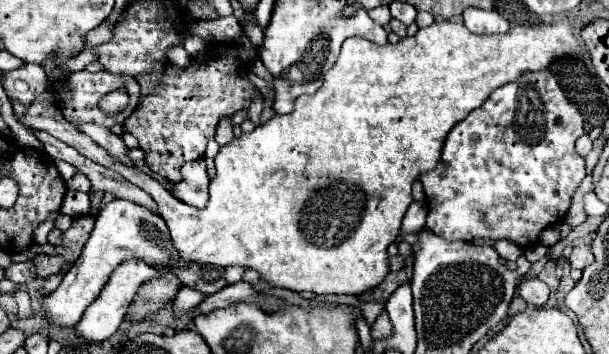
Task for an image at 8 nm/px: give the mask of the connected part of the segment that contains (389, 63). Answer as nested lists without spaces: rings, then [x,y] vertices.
[[[568,19],[556,21],[556,23],[538,23],[538,25],[514,25],[510,29],[510,33],[504,35],[474,35],[470,33],[462,23],[452,23],[452,21],[436,21],[426,29],[420,29],[414,37],[406,37],[400,39],[396,45],[386,43],[386,45],[374,45],[368,39],[362,37],[350,37],[344,41],[342,45],[342,53],[336,61],[336,65],[324,75],[324,85],[310,97],[298,97],[294,103],[294,111],[288,115],[274,115],[270,121],[266,121],[264,125],[258,125],[252,133],[242,133],[242,137],[234,137],[232,143],[224,145],[218,153],[216,161],[216,177],[210,183],[210,197],[204,209],[196,209],[190,207],[182,201],[178,201],[168,189],[164,189],[156,179],[152,179],[150,175],[146,175],[144,171],[132,169],[130,165],[122,163],[122,161],[114,161],[114,157],[110,157],[98,143],[94,143],[88,135],[84,135],[82,131],[74,129],[74,125],[66,123],[62,113],[58,113],[56,101],[54,97],[44,91],[40,93],[26,115],[18,117],[20,123],[24,123],[30,129],[36,131],[46,131],[52,137],[68,143],[70,147],[74,147],[76,151],[80,151],[84,157],[116,171],[122,173],[122,177],[126,177],[130,183],[134,183],[136,187],[144,189],[156,203],[158,203],[158,215],[166,221],[174,249],[178,251],[180,257],[180,267],[188,267],[192,263],[196,265],[220,265],[220,267],[228,267],[228,265],[242,265],[242,267],[252,267],[260,273],[262,279],[266,279],[268,283],[276,285],[276,287],[284,287],[290,291],[310,291],[316,295],[326,295],[326,293],[346,293],[346,295],[360,295],[376,285],[380,285],[380,281],[388,275],[390,271],[390,263],[388,263],[388,245],[398,237],[400,227],[402,227],[402,219],[410,207],[412,199],[412,185],[418,179],[418,175],[432,171],[438,161],[440,161],[440,151],[444,145],[444,139],[448,135],[448,131],[460,123],[472,109],[480,107],[486,97],[490,97],[490,93],[498,87],[502,87],[504,83],[510,83],[514,79],[518,79],[524,71],[540,71],[546,69],[556,57],[562,55],[582,55],[582,49],[576,41],[576,37],[572,35],[572,23]]]

